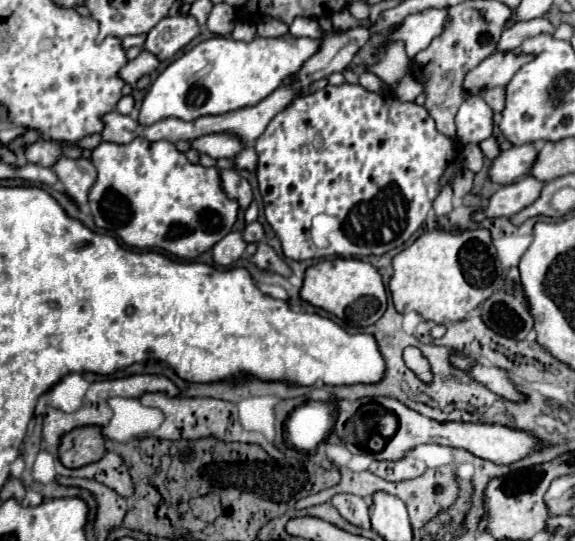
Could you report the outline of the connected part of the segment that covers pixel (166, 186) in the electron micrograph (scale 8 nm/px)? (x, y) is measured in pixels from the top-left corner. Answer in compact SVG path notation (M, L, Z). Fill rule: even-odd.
M136 137L132 143L128 145L118 145L118 143L100 143L94 151L92 151L92 163L94 167L98 169L98 179L90 191L90 197L88 197L88 207L90 207L90 213L96 221L98 227L106 229L106 231L114 231L126 245L130 247L136 247L136 249L160 249L160 251L168 251L180 259L196 259L200 253L212 249L222 237L226 237L236 221L236 215L238 215L238 205L236 201L224 197L224 191L220 189L220 177L216 177L218 169L216 167L202 167L202 165L192 165L184 153L180 153L172 143L168 141L148 141L144 137Z

